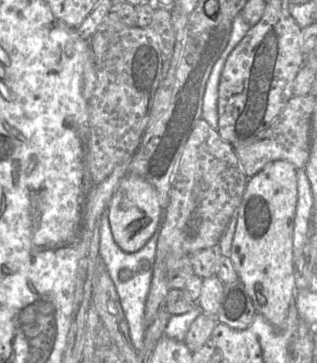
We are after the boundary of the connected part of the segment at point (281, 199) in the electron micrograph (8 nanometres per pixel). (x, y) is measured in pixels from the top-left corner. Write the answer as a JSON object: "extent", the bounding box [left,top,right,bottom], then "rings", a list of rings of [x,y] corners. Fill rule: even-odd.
{"extent":[230,160,297,330],"rings":[[[285,160],[272,161],[248,179],[240,205],[235,211],[237,226],[230,259],[256,312],[262,314],[277,330],[282,329],[296,293],[293,231],[297,191],[297,168]]]}

